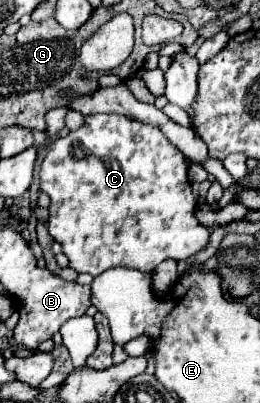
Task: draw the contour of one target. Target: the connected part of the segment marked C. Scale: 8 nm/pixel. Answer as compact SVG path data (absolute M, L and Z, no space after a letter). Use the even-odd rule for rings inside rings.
M90 115L84 129L56 139L40 167L40 187L52 199L48 211L48 231L62 243L70 267L78 273L100 275L110 267L132 267L154 271L164 259L188 259L206 249L210 229L196 215L196 197L186 175L184 155L160 129L144 125L124 115Z

